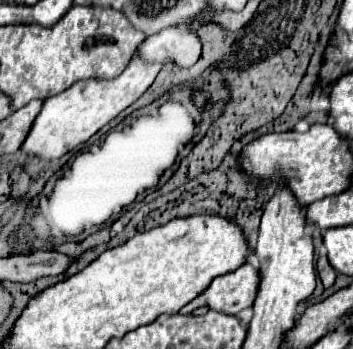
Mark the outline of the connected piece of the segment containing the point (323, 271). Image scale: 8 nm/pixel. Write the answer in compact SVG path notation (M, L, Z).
M316 264L316 270L318 270L318 276L322 278L322 284L324 284L324 288L330 288L330 286L334 284L336 270L334 270L330 264Z

